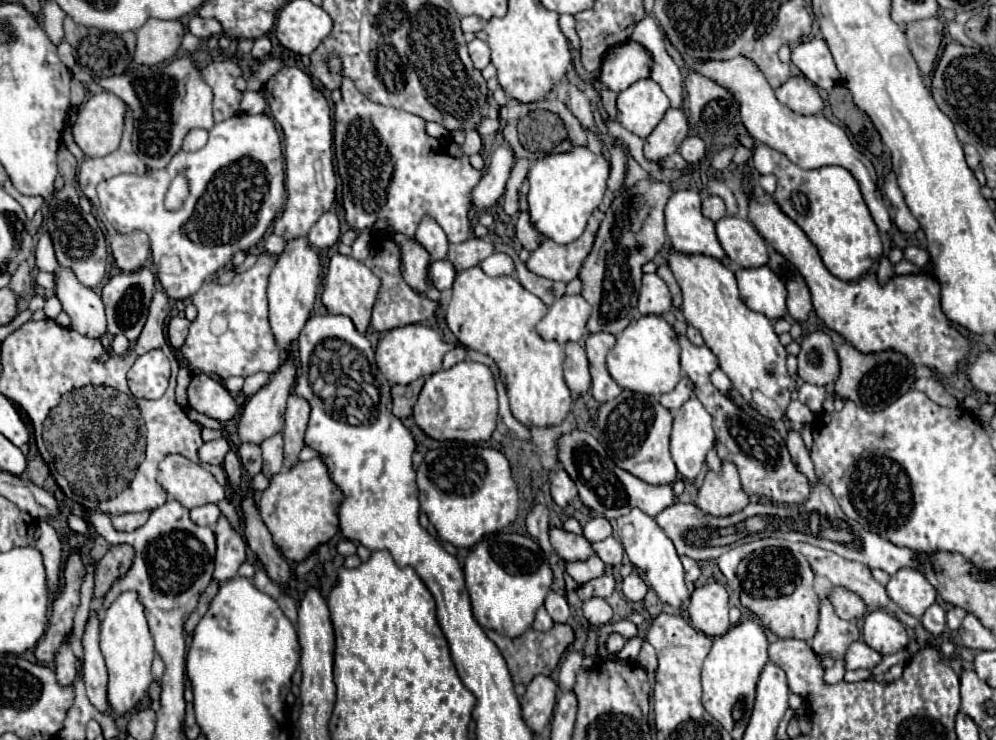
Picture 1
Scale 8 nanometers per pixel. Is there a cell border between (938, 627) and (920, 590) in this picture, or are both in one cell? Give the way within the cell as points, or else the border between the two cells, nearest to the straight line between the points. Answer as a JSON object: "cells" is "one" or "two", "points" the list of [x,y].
{"cells":"two","points":[[920,620],[922,618],[922,615],[926,612],[926,609],[928,609],[928,607],[931,607],[935,602],[939,601]]}

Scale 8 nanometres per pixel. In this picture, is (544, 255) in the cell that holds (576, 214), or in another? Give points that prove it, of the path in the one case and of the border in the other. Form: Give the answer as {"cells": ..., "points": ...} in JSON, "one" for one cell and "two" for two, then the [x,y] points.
{"cells":"two","points":[[547,238],[560,245],[573,243],[582,236],[589,218],[598,209]]}

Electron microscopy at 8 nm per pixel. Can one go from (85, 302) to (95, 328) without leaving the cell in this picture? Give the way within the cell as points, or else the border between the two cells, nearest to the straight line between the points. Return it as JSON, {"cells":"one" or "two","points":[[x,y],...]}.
{"cells":"one","points":[[88,313]]}

